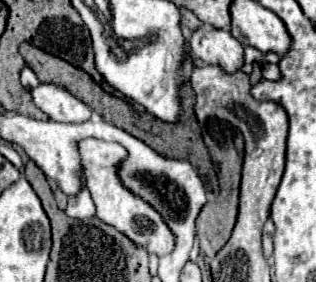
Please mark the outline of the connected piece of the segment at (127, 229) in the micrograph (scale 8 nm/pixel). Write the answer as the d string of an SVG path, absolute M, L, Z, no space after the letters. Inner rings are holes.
M84 139L84 141L80 141L80 155L82 155L82 165L84 165L86 177L88 177L88 191L96 203L96 217L100 221L104 221L106 225L116 227L122 235L130 237L130 241L134 241L134 245L146 249L148 253L154 253L158 257L170 253L174 249L172 231L166 227L162 217L150 205L146 205L140 197L136 197L128 189L124 189L116 175L118 163L126 157L126 149L120 143Z

